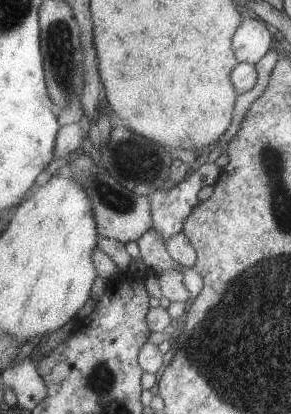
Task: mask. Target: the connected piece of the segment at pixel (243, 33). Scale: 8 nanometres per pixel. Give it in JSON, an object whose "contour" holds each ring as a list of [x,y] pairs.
{"contour":[[[244,19],[233,38],[240,63],[260,62],[275,44],[270,28],[260,20]]]}

